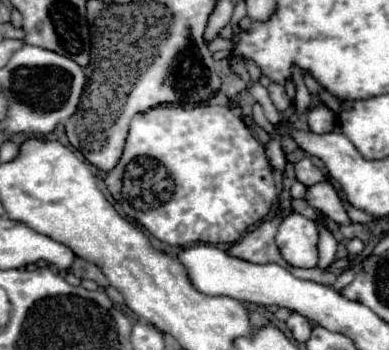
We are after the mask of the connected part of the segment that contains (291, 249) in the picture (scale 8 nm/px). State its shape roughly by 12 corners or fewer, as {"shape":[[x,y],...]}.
{"shape":[[291,212],[279,226],[281,256],[317,266],[317,224]]}

